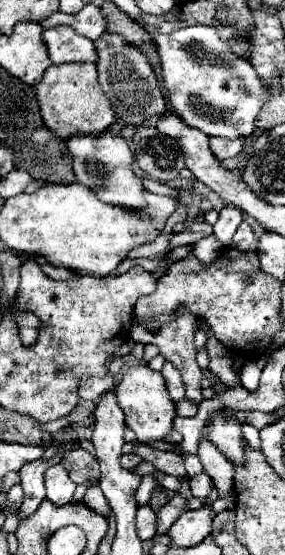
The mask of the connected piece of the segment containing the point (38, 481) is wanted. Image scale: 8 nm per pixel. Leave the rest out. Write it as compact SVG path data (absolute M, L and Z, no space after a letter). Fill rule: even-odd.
M63 452L55 454L53 458L49 460L33 460L33 462L25 462L21 468L19 468L19 476L21 476L21 486L23 486L23 492L25 492L25 500L21 504L21 520L31 516L37 506L43 502L45 498L45 492L43 492L43 476L47 472L47 468L51 468L61 462L63 458Z

